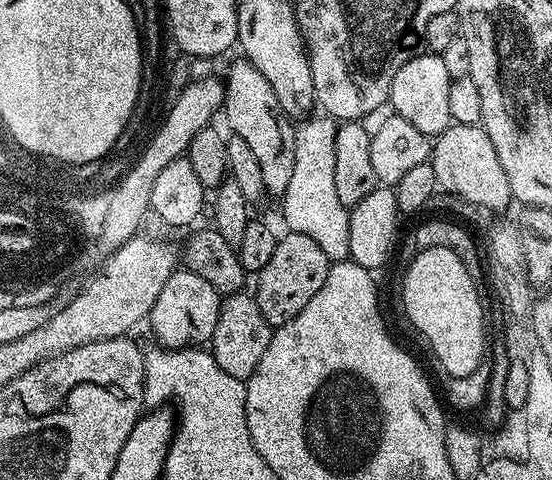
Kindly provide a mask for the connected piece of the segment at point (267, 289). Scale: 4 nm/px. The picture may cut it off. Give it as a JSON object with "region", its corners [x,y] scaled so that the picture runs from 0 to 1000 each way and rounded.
{"region":[[[518,483],[505,494],[500,525],[493,525],[486,550],[466,565],[467,590],[457,602],[457,617],[491,683],[522,675],[522,667],[551,650],[551,633],[558,633],[558,625],[580,608],[587,583],[594,583],[600,552],[596,533],[580,517],[580,508],[560,492]]]}

